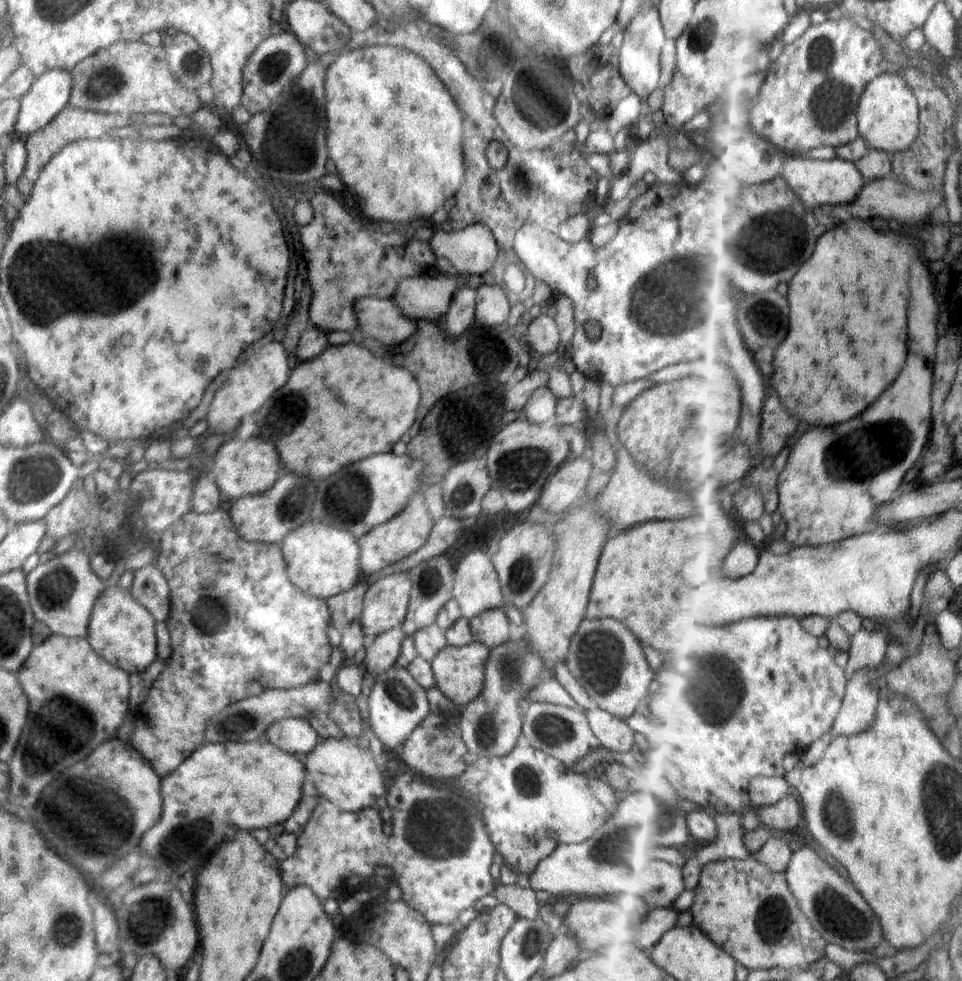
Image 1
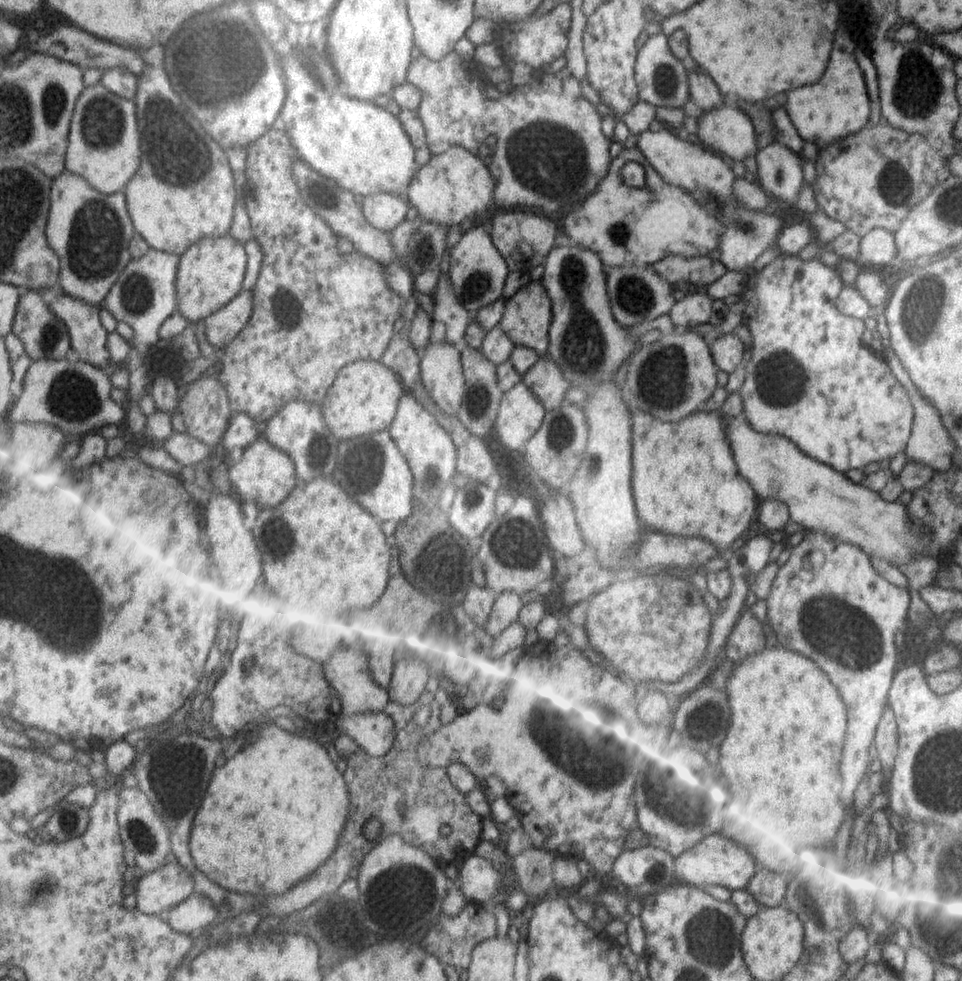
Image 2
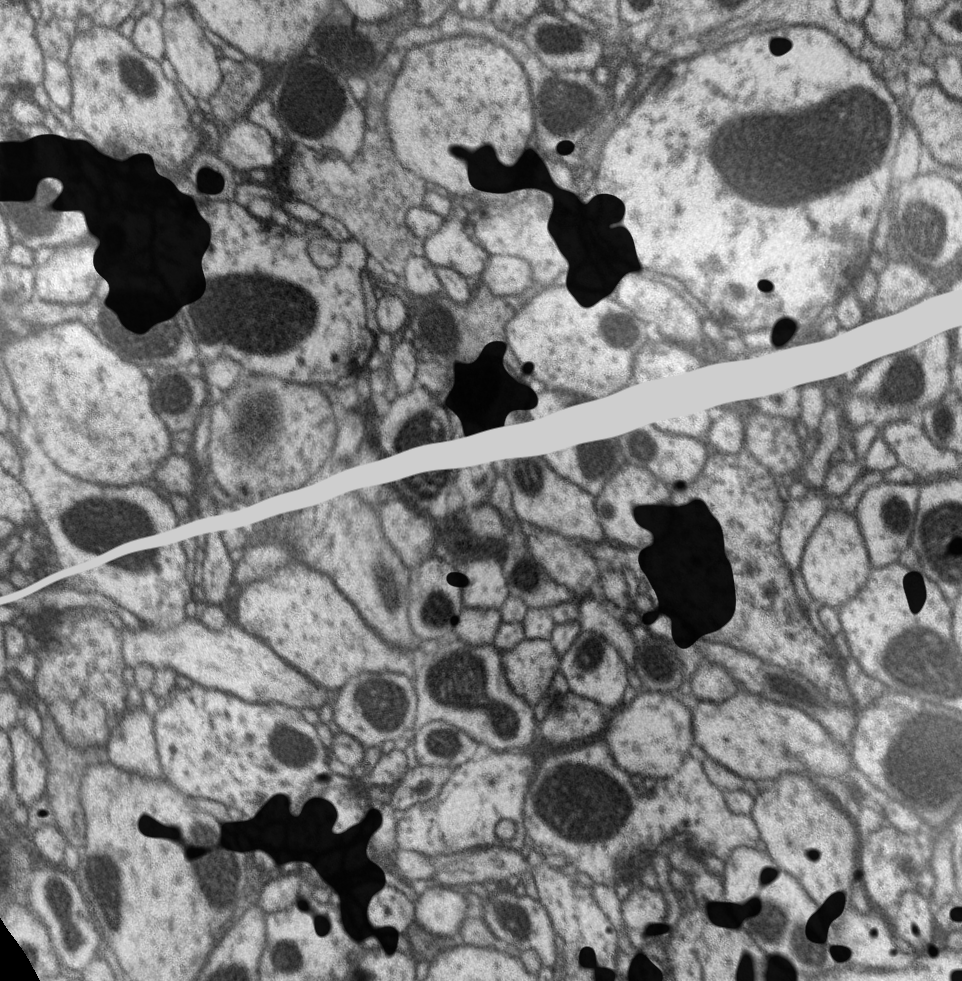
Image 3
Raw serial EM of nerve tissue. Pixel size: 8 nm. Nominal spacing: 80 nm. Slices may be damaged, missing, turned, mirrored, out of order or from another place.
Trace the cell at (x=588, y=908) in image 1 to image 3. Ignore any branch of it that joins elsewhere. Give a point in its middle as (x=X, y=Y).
(x=439, y=909)

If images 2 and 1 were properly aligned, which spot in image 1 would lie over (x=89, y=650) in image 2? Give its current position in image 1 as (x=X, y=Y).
(x=163, y=232)

